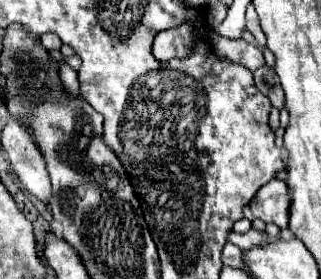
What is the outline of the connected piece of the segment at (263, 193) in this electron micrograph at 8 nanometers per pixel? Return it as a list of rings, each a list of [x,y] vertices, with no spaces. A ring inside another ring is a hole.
[[[280,179],[266,183],[250,201],[250,209],[256,219],[262,219],[264,223],[274,223],[278,229],[286,229],[290,209],[290,193],[286,183]]]

